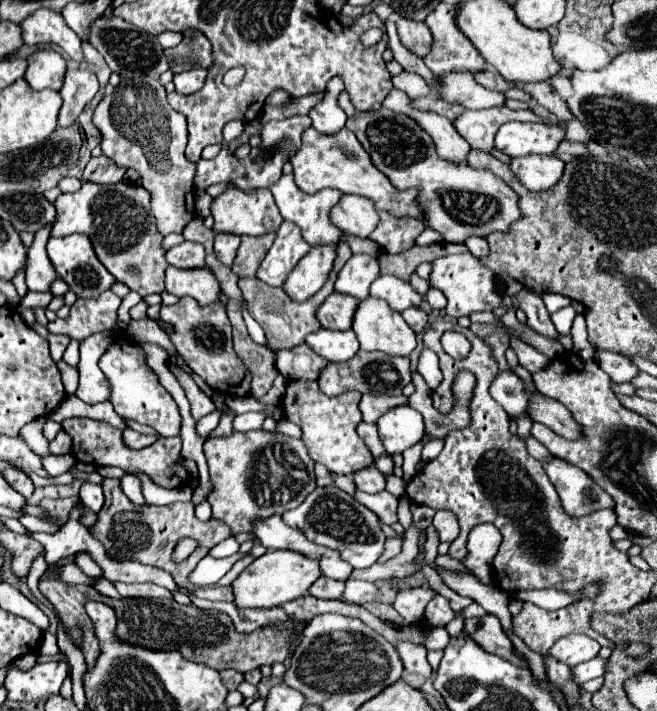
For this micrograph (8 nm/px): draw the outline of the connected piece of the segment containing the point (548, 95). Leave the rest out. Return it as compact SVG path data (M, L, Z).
M536 82L536 84L516 84L518 88L526 90L540 106L544 106L550 114L558 116L560 124L568 124L574 114L570 112L568 104L558 96L558 92L548 82Z

